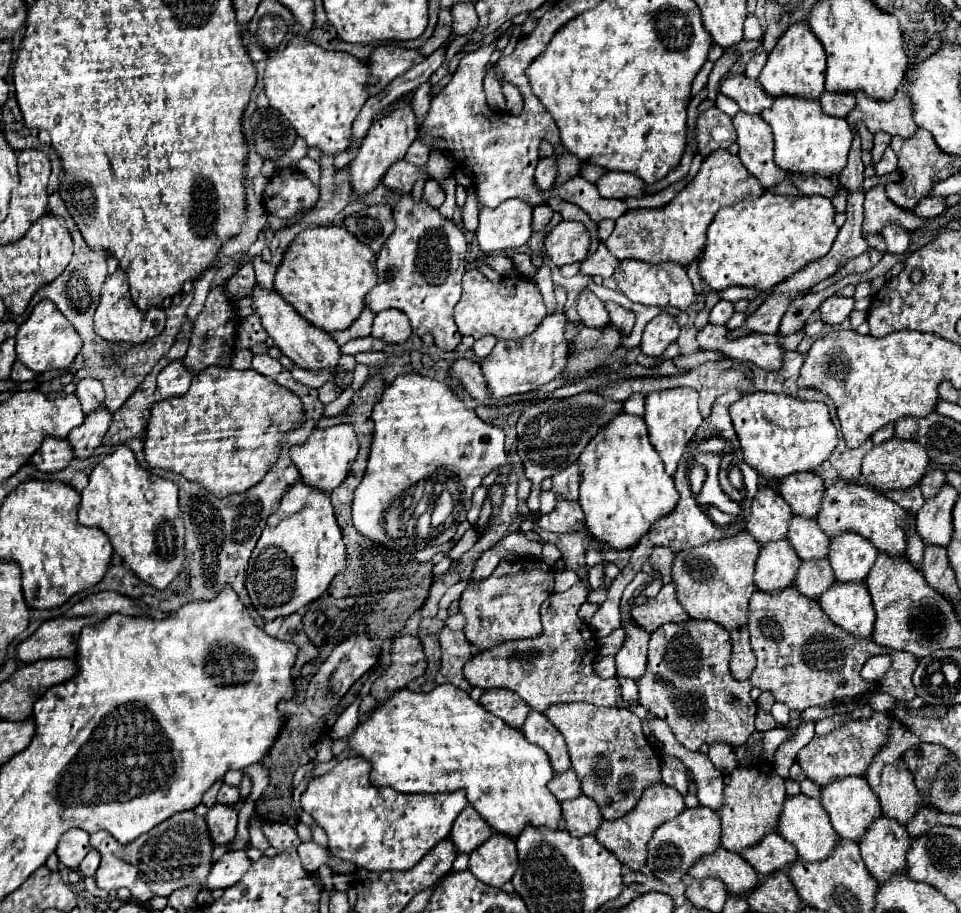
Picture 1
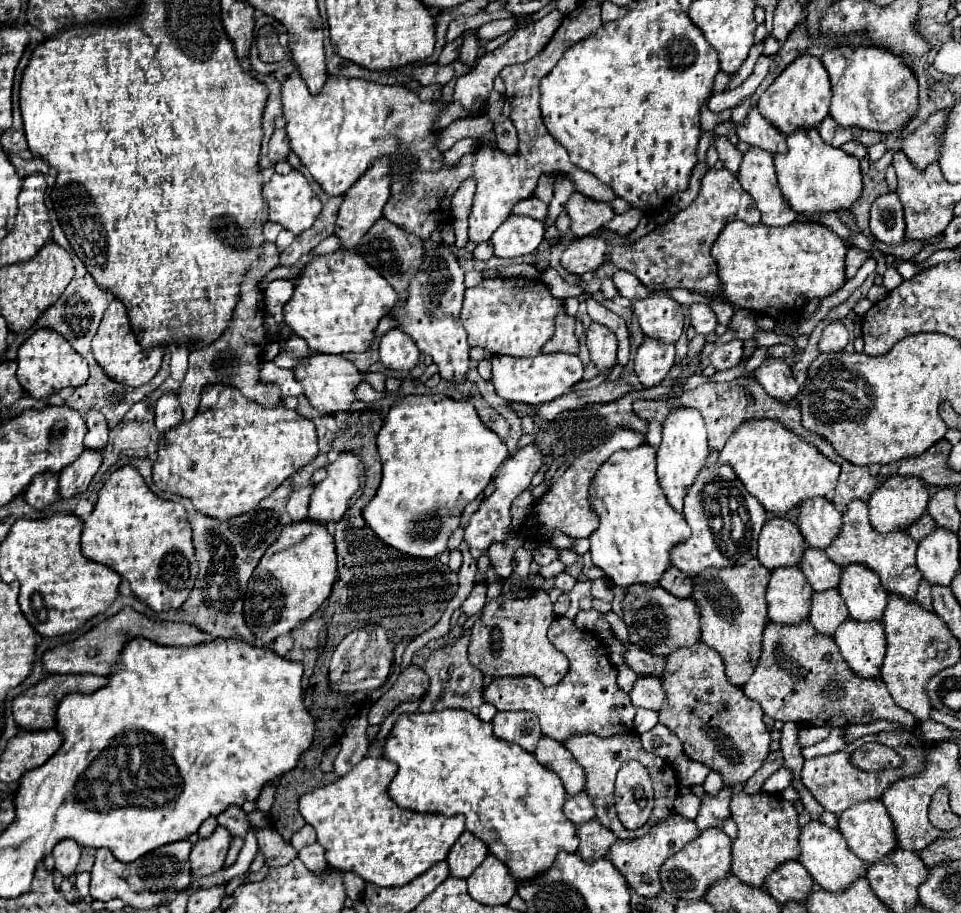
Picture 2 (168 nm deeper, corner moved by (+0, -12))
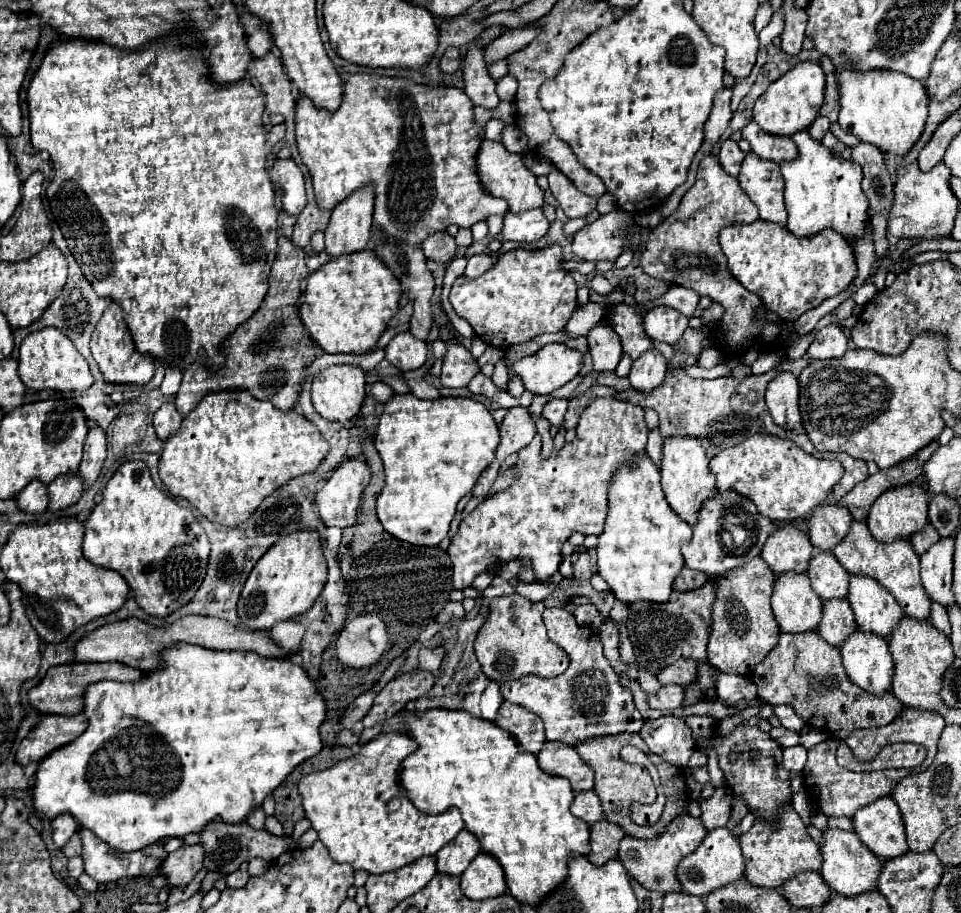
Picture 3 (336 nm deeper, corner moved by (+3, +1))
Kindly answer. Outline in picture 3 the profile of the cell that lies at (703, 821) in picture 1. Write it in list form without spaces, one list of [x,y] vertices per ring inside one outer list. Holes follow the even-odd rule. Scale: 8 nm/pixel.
[[[726,827],[708,831],[706,841],[690,855],[684,857],[684,861],[678,865],[678,879],[682,883],[682,889],[690,895],[708,895],[720,887],[726,887],[738,879],[744,877],[744,857],[740,851],[738,837],[734,837]]]

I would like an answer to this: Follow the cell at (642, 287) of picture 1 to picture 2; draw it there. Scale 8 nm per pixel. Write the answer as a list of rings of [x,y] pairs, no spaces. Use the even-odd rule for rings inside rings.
[[[657,288],[647,298],[631,300],[631,310],[645,336],[675,342],[685,326],[683,308],[669,296],[667,288]]]

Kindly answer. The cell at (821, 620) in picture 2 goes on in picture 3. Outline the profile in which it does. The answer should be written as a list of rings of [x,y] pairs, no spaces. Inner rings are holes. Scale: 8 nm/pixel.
[[[824,601],[824,615],[818,633],[826,643],[842,647],[842,643],[856,631],[854,613],[848,601]]]

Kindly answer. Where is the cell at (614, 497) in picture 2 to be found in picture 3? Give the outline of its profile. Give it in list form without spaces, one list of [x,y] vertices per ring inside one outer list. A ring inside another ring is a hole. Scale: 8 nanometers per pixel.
[[[648,455],[636,457],[630,465],[622,465],[614,475],[614,485],[610,485],[610,509],[604,525],[602,537],[598,537],[598,573],[610,587],[610,593],[626,603],[632,605],[636,601],[652,601],[652,603],[666,603],[672,593],[672,583],[680,575],[684,567],[684,557],[680,553],[680,545],[692,539],[692,529],[670,509],[668,501],[664,499],[660,487],[660,471],[650,461]]]

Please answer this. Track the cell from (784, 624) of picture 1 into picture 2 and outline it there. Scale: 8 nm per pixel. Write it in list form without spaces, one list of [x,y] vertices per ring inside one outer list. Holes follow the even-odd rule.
[[[809,620],[799,622],[799,624],[777,624],[777,622],[767,622],[763,630],[763,642],[761,642],[761,656],[755,666],[753,676],[749,682],[743,686],[743,692],[751,698],[757,700],[767,716],[773,720],[783,720],[783,722],[797,722],[797,724],[811,724],[811,726],[827,726],[827,728],[845,728],[851,724],[869,724],[879,718],[899,722],[905,728],[913,728],[917,724],[917,718],[899,708],[885,682],[881,678],[861,678],[857,676],[847,662],[843,660],[837,644],[833,638],[817,632]]]

